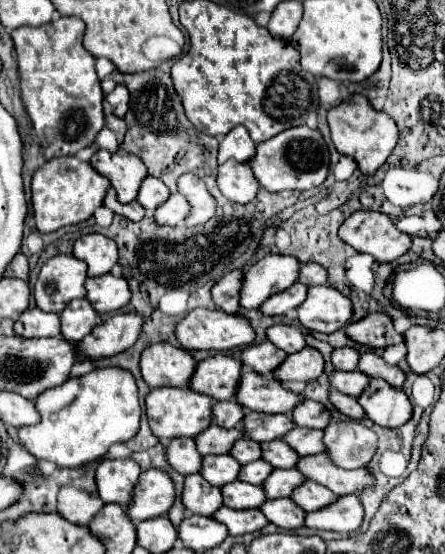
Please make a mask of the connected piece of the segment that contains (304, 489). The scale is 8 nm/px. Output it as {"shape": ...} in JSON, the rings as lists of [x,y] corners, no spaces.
{"shape":[[[306,481],[302,483],[292,495],[290,499],[294,503],[298,503],[304,511],[318,511],[322,507],[328,507],[330,503],[334,503],[338,497],[328,491],[328,487],[322,487],[320,483],[312,483],[312,481]]]}

